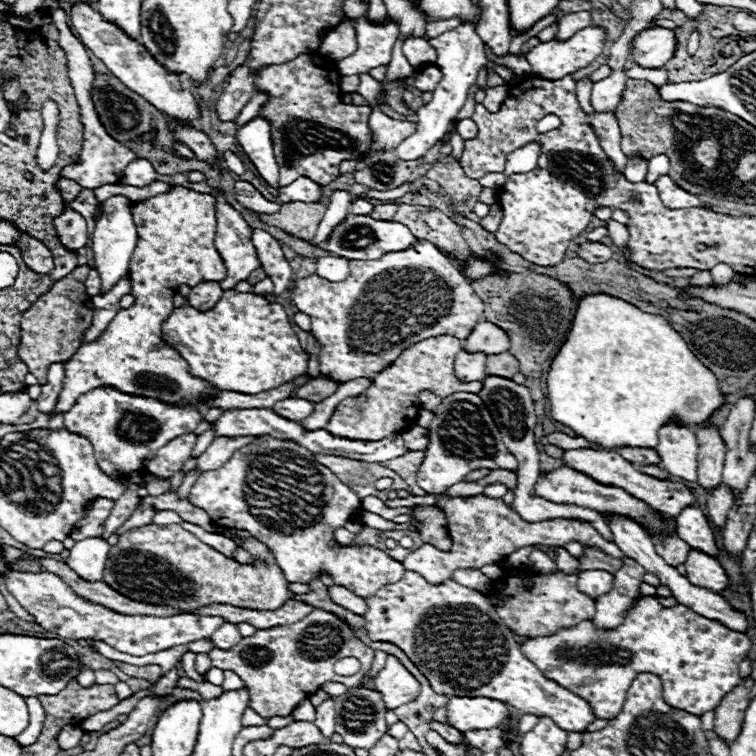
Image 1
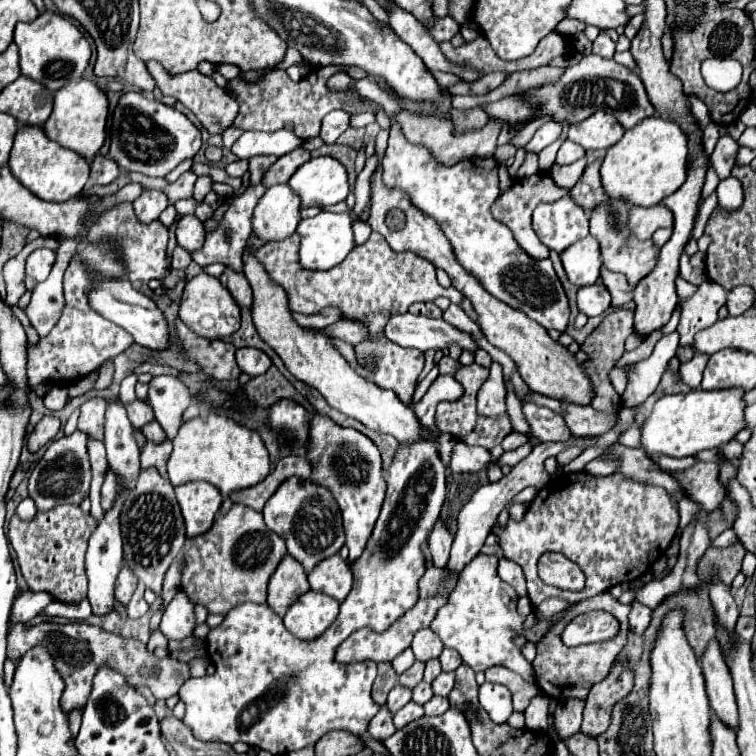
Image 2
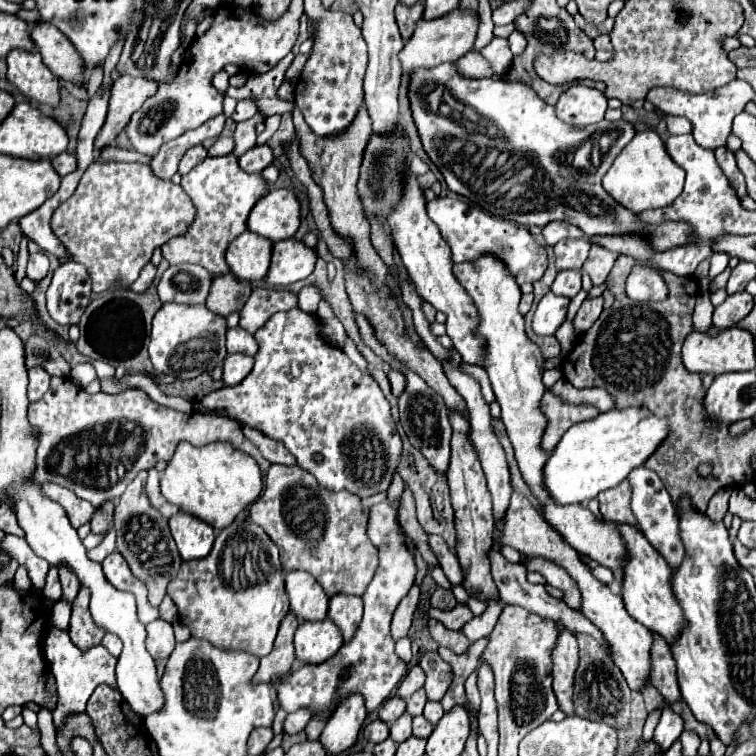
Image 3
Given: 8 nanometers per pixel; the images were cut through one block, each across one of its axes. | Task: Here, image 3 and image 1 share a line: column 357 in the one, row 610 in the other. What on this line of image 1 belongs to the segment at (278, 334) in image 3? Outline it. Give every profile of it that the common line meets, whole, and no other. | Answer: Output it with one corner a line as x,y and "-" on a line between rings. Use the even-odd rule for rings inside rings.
406,570
400,582
382,586
374,596
364,598
368,610
364,612
364,630
370,640
390,642
398,646
426,676
432,690
442,696
494,696
494,700
506,700
516,710
534,712
538,716
550,716
560,728
568,732
586,732
594,722
594,712
586,700
548,680
520,650
516,636
498,618
496,608
482,592
466,588
454,580
444,584
428,584
418,572

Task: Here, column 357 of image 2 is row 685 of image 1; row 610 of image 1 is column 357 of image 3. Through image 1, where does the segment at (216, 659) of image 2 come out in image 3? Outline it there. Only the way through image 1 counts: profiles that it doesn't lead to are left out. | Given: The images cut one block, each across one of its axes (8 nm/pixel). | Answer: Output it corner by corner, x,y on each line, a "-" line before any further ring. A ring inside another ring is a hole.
390,498
382,500
380,504
374,504
370,508
368,516
368,538
372,540
374,546
380,550
380,562
390,562
390,564
380,564
372,582
368,584
366,592
362,594
364,600
364,618
352,636
350,642
346,642
334,658
328,658
328,662
320,662
316,666
304,664
298,670
292,670
290,674
282,678
272,678
278,704
282,710
296,712
300,708
308,708
312,716
322,714
326,710
334,710
348,694
356,692
364,696
364,706
366,712
374,712
386,698
388,694
396,688
396,684
404,678
406,674
406,662
396,656
394,652
394,640
390,636
390,622
396,606
400,600
408,594
416,580
416,560
412,550
406,546
406,536
402,528
398,526
398,508
400,502
392,502

